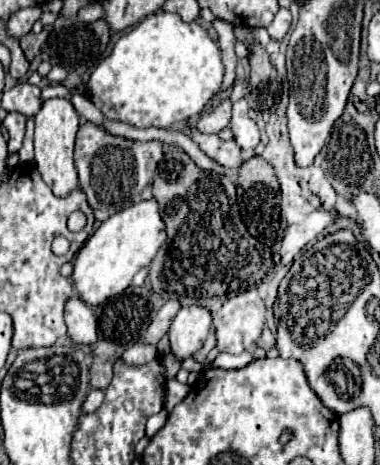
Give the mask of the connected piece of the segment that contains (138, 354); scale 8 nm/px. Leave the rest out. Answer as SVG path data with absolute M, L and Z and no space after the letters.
M136 343L136 345L132 345L130 349L126 349L124 353L122 353L122 363L126 363L126 365L144 365L144 363L148 363L148 361L152 361L152 359L156 359L158 357L158 351L156 351L156 347L148 347L148 345L144 345L144 343Z

